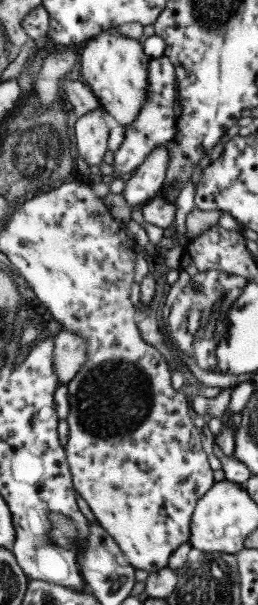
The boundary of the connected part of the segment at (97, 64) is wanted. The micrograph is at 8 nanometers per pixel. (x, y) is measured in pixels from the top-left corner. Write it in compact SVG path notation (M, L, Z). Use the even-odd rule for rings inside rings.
M114 28L102 31L87 40L81 53L81 64L77 67L77 75L97 96L105 107L124 128L135 121L144 103L148 100L149 82L148 65L150 58L143 52L138 39L122 35Z

